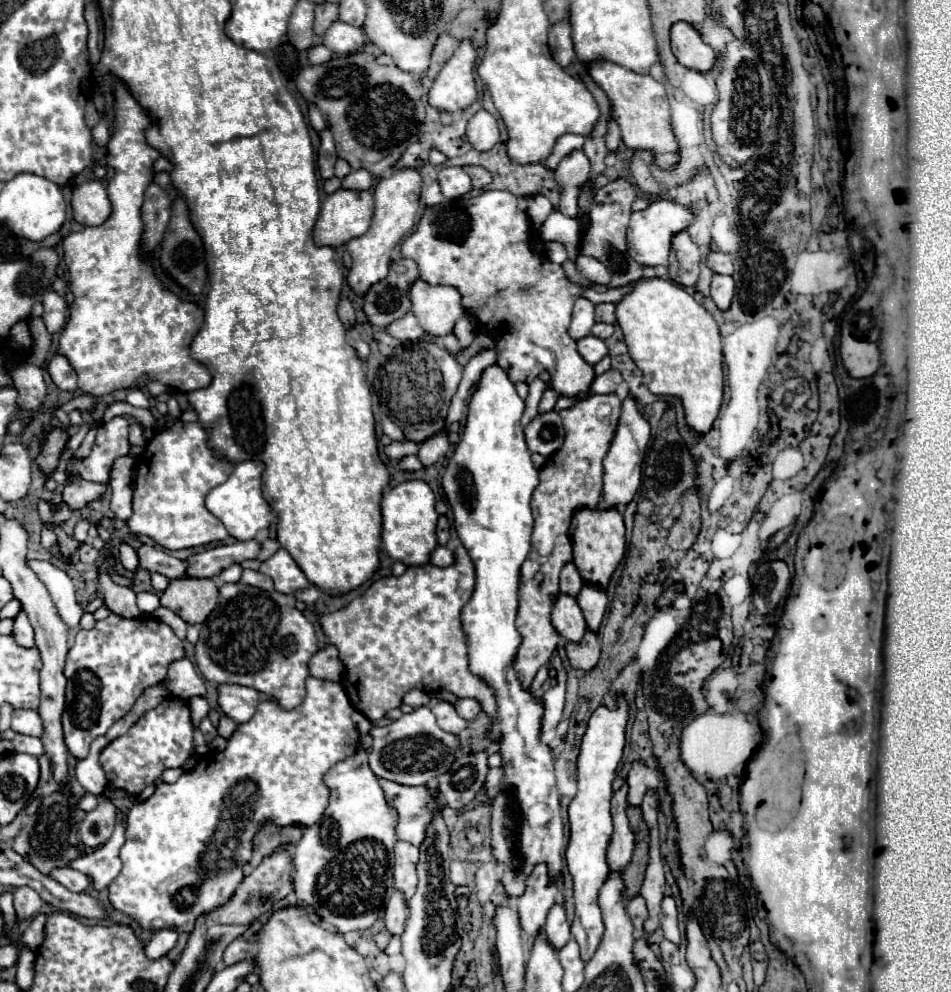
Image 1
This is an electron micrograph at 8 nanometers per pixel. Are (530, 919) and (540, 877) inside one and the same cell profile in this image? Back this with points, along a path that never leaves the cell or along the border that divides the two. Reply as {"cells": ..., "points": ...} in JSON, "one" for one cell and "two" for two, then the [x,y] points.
{"cells":"one","points":[[534,899]]}

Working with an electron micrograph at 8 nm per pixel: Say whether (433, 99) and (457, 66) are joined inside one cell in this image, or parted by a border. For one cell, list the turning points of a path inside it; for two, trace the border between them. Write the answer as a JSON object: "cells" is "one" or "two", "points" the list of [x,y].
{"cells":"one","points":[[452,86]]}

